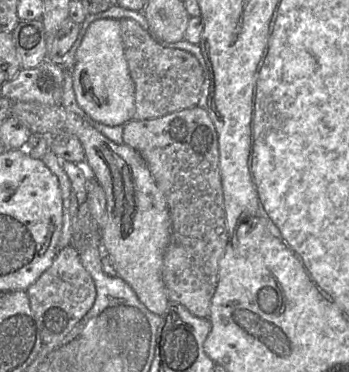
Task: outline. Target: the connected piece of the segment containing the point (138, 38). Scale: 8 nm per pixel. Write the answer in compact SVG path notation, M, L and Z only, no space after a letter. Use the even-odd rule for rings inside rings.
M121 19L120 25L125 57L135 84L134 119L159 118L198 106L205 69L196 57L187 51L163 46L135 20Z

